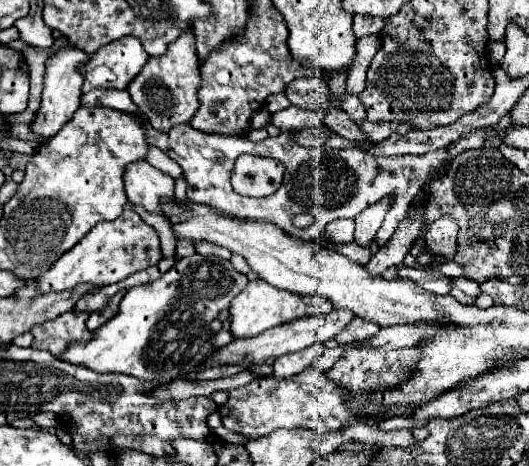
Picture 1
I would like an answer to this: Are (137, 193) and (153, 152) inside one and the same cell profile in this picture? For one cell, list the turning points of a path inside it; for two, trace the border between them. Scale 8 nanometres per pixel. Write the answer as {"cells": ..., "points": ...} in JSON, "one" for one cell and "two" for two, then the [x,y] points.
{"cells":"two","points":[[145,160],[152,167],[156,167],[156,169],[175,178]]}

